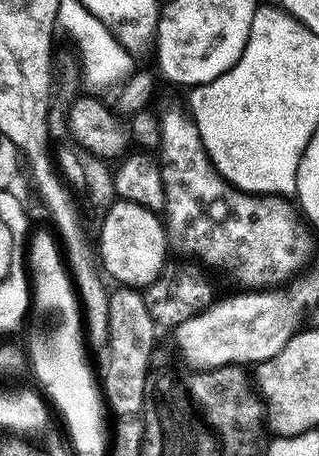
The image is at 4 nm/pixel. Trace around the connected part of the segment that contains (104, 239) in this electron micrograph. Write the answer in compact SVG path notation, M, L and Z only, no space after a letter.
M117 199L101 221L98 261L109 278L112 276L121 286L146 287L165 272L164 260L170 257L170 246L164 222L157 214L138 207L138 203Z

